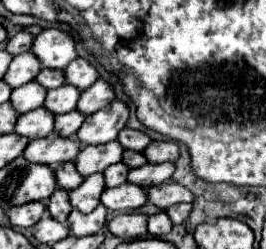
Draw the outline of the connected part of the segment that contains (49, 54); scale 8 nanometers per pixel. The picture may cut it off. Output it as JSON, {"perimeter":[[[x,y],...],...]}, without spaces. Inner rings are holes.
{"perimeter":[[[59,29],[41,31],[35,37],[31,51],[41,61],[41,67],[47,69],[65,69],[77,57],[73,37]]]}

